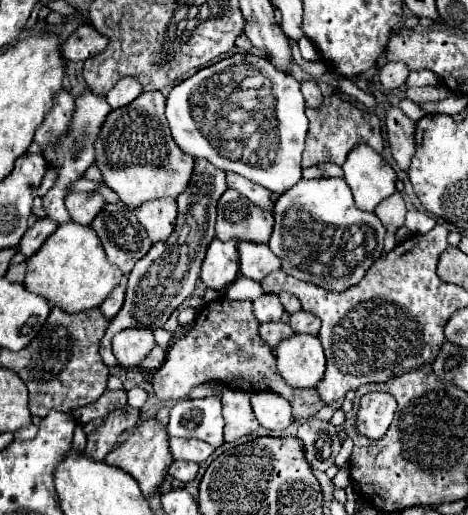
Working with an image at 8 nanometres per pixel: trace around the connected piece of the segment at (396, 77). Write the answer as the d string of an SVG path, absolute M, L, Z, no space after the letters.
M386 63L382 69L380 69L380 83L384 89L392 91L392 89L398 89L400 85L406 83L406 77L408 77L410 69L404 65L404 63Z

